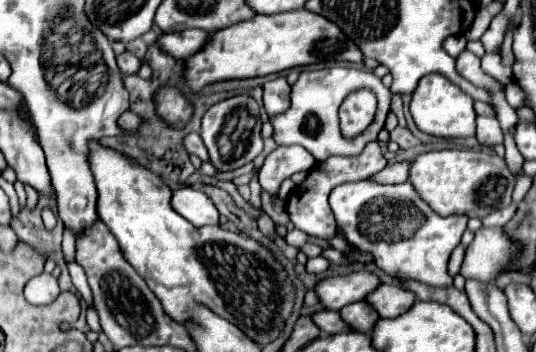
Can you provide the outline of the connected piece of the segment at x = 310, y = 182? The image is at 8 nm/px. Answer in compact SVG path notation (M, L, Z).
M370 142L360 156L354 156L354 158L332 156L326 162L316 164L310 170L306 182L302 186L296 186L292 190L292 194L288 196L288 200L286 200L290 222L294 224L294 228L306 232L308 236L318 236L318 238L326 238L326 240L334 238L336 236L336 220L334 220L334 214L332 214L332 210L328 206L328 196L334 190L334 186L344 184L344 182L370 178L376 172L384 170L384 166L386 166L386 158L382 156L382 150L380 150L378 142Z

